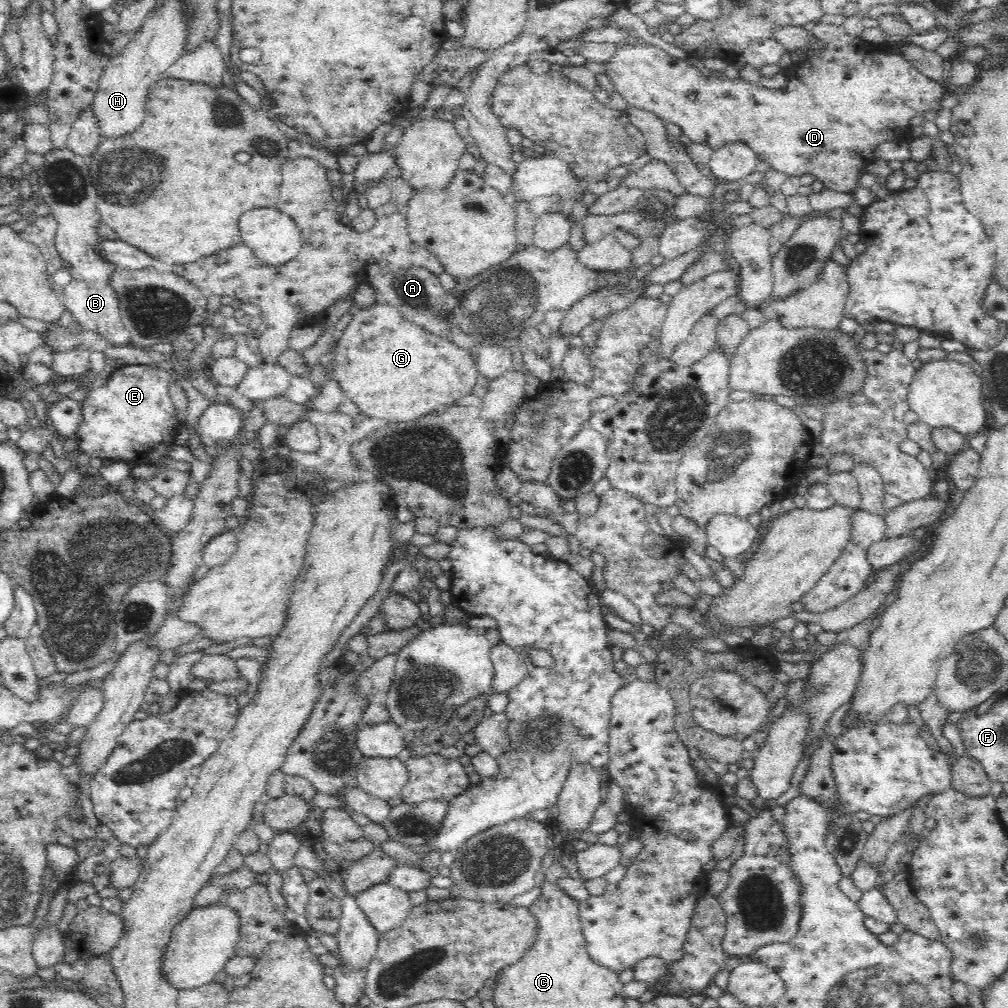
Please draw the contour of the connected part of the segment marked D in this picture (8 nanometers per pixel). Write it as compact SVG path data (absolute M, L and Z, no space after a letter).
M815 24L811 32L814 33L817 40L823 41L825 45L816 50L813 54L809 54L807 60L803 61L787 79L787 85L779 89L768 89L763 87L761 84L749 83L748 81L738 79L726 79L724 77L706 77L700 70L694 65L677 59L668 54L668 52L662 50L658 46L652 46L652 44L636 43L632 45L618 45L616 52L612 58L608 58L604 62L604 72L614 84L615 92L622 95L622 98L632 106L643 108L648 112L657 114L662 120L666 122L672 122L679 126L683 134L691 139L692 143L696 144L708 144L712 150L716 150L726 143L741 142L750 147L758 157L758 160L763 160L767 164L771 165L774 170L785 172L792 176L802 176L804 174L814 175L816 179L820 180L825 188L835 192L852 192L857 188L859 184L859 176L864 172L865 166L874 160L872 152L878 144L884 142L901 142L904 137L906 130L909 128L909 122L914 116L923 116L928 111L937 112L940 108L940 100L943 95L946 94L946 85L939 82L933 81L931 78L924 76L920 71L912 66L902 54L896 52L880 52L878 43L868 44L868 53L864 50L864 40L861 37L854 37L844 31L841 25L836 24Z

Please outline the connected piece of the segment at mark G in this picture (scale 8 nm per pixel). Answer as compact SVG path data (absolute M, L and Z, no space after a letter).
M379 301L362 308L352 317L350 324L337 340L330 374L342 388L343 398L356 404L358 410L364 414L385 418L392 423L408 422L419 419L422 414L428 414L440 404L450 405L468 396L476 386L479 372L472 352L406 320L394 306Z

